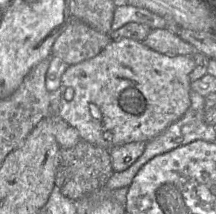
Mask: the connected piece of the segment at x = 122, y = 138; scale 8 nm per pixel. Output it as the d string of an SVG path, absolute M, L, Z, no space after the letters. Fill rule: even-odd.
M129 38L120 40L112 40L110 43L95 57L80 62L78 64L70 65L64 71L61 77L61 84L58 88L59 101L58 101L58 116L74 127L82 140L87 141L96 146L103 147L111 150L116 146L121 146L130 142L148 142L161 134L168 126L180 119L190 107L190 78L189 75L195 68L195 61L193 55L177 55L167 56L158 53L146 47L142 42L138 42Z

